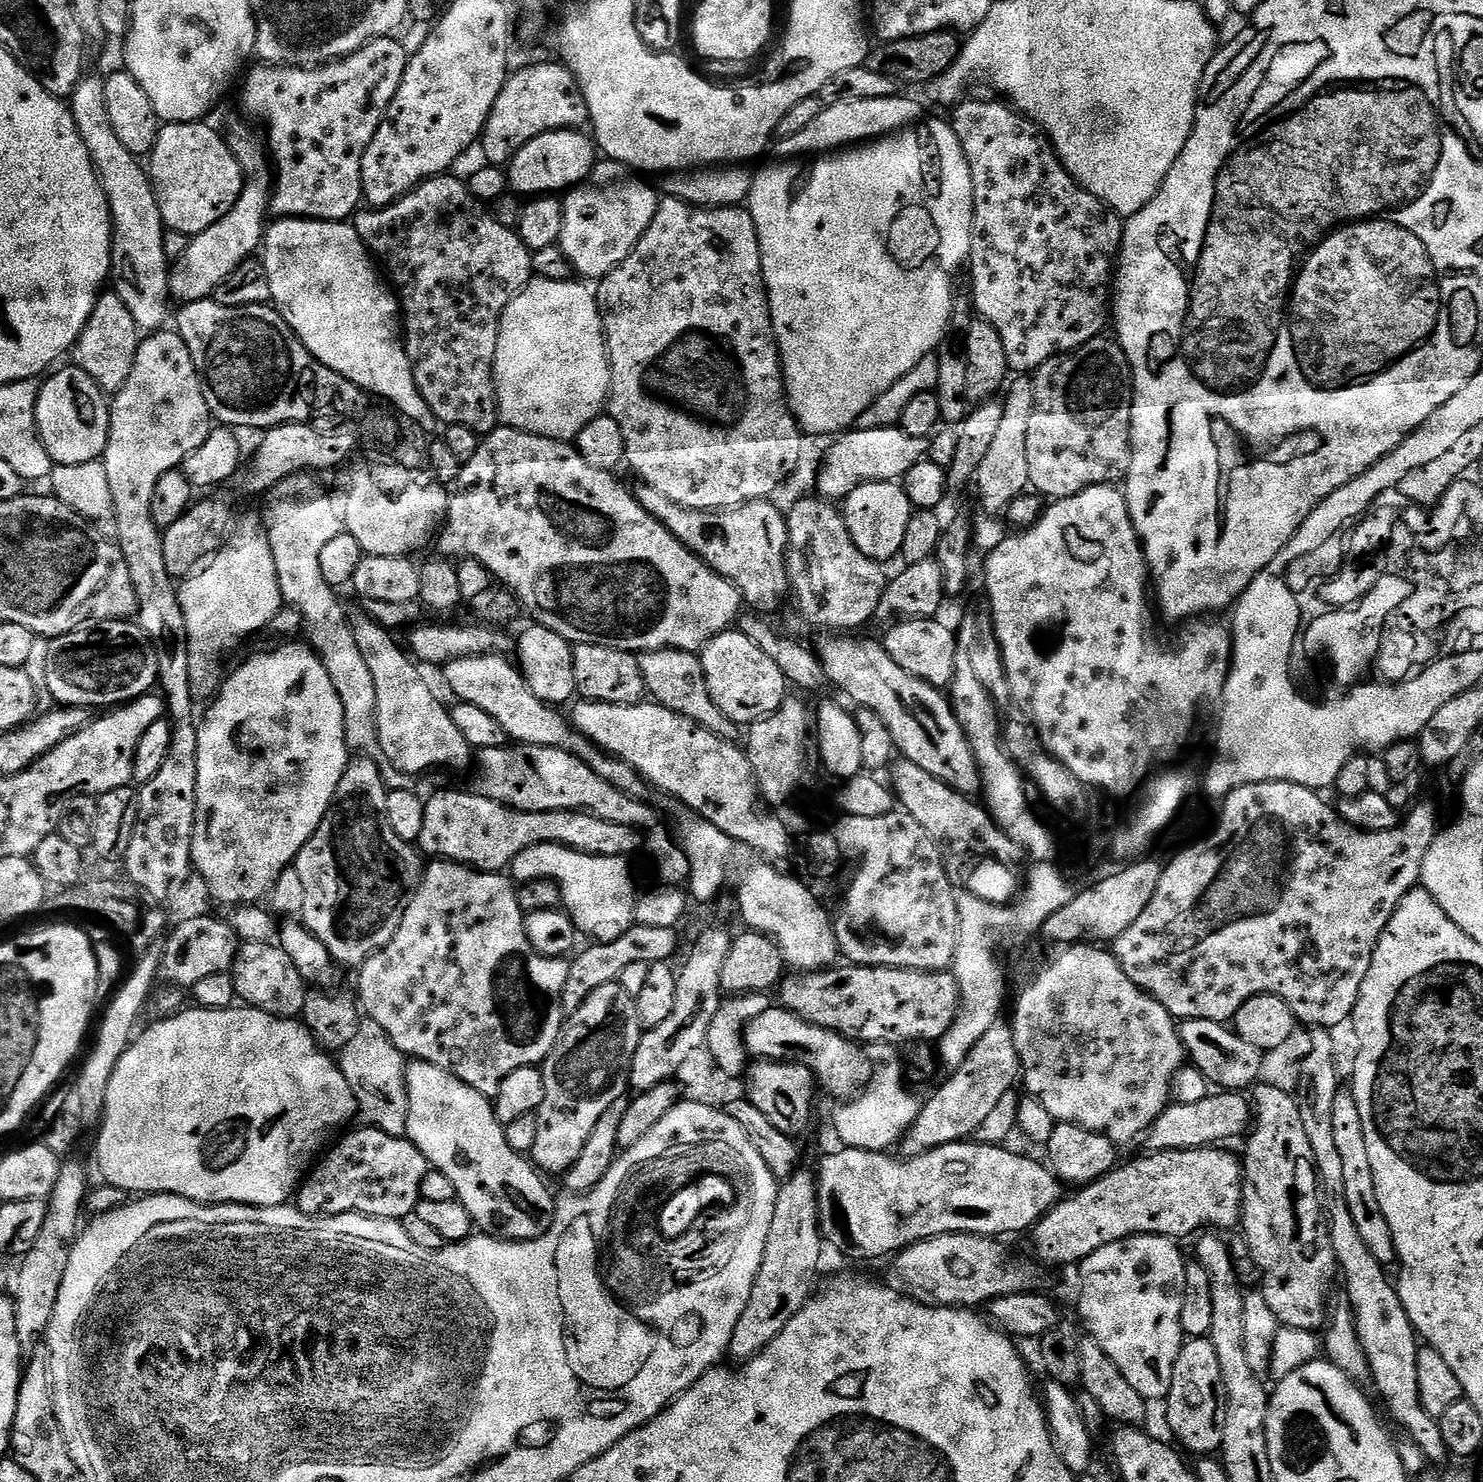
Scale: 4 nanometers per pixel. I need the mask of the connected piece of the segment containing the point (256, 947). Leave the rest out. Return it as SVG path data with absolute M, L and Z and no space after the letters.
M241 943L236 963L232 965L231 978L236 987L237 997L247 1007L257 1008L271 1016L296 1018L304 1011L304 1003L309 994L302 974L298 974L294 962L286 955L279 943L246 944Z

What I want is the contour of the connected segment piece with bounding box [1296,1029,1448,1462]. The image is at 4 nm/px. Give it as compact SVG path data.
M1313 1029L1310 1033L1310 1044L1303 1060L1298 1066L1296 1094L1300 1101L1300 1113L1302 1114L1302 1124L1306 1129L1306 1135L1310 1138L1310 1150L1314 1150L1314 1162L1316 1163L1316 1174L1322 1189L1322 1203L1326 1209L1326 1219L1328 1222L1328 1233L1330 1242L1334 1246L1336 1263L1339 1271L1344 1276L1344 1288L1348 1291L1346 1303L1351 1308L1356 1319L1356 1329L1358 1338L1362 1342L1362 1350L1366 1354L1370 1380L1376 1383L1376 1392L1384 1399L1384 1404L1388 1407L1390 1415L1396 1419L1396 1424L1400 1428L1405 1428L1407 1439L1412 1440L1426 1454L1430 1462L1445 1459L1448 1456L1446 1442L1442 1442L1442 1430L1440 1422L1426 1414L1422 1410L1422 1398L1418 1394L1418 1354L1422 1344L1416 1334L1416 1327L1410 1322L1406 1310L1402 1306L1402 1298L1398 1298L1398 1290L1395 1283L1386 1273L1385 1265L1370 1254L1366 1242L1362 1242L1362 1237L1358 1234L1358 1225L1354 1223L1354 1218L1350 1215L1350 1206L1346 1206L1346 1181L1342 1178L1342 1157L1338 1155L1338 1146L1334 1142L1334 1125L1331 1119L1331 1111L1334 1106L1334 1098L1340 1091L1340 1079L1335 1072L1335 1062L1333 1054L1333 1038L1327 1029Z

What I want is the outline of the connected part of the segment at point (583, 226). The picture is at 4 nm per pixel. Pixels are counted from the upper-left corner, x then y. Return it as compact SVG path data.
M605 159L597 163L583 184L577 184L563 197L562 234L558 247L572 263L572 271L577 277L588 282L603 280L630 255L636 243L642 238L642 234L646 234L646 226L650 226L658 203L658 195L656 196L655 190L647 182L649 183L647 179L641 178L625 164Z

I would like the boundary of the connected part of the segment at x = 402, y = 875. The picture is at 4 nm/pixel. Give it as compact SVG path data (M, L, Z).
M353 759L342 774L342 782L338 782L331 809L294 861L302 884L306 886L306 906L302 913L304 926L320 939L326 950L330 950L337 965L349 964L352 970L359 969L375 952L385 948L390 938L394 938L398 926L402 926L402 914L406 914L406 906L410 906L420 879L424 877L426 864L421 853L398 838L398 834L394 834L394 826L390 826L389 791L377 761Z

